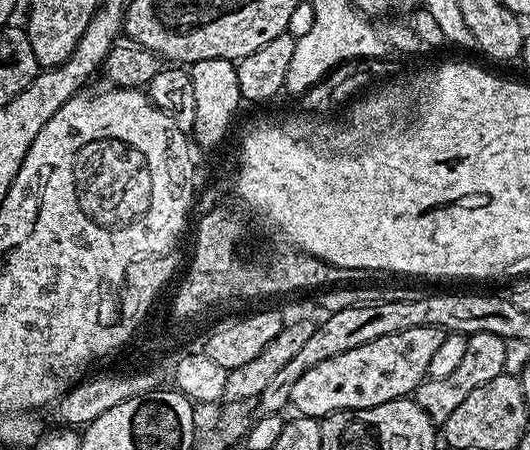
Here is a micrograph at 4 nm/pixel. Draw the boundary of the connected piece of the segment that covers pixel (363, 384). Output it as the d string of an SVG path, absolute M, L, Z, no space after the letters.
M440 327L403 329L403 333L375 337L375 341L359 345L359 349L347 349L347 353L339 353L339 357L319 361L319 365L307 369L307 373L295 381L289 398L292 410L295 409L297 415L309 415L320 421L336 411L371 409L383 405L383 401L412 396L426 382L431 357L435 357L435 349L439 349L445 336Z

